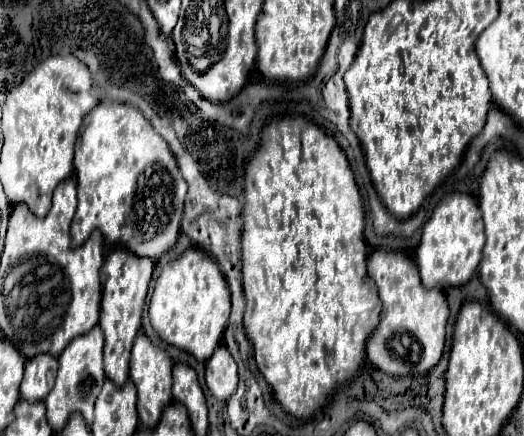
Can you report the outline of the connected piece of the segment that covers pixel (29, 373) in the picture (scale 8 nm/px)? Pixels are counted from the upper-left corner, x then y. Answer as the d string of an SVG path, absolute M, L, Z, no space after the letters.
M37 355L25 363L25 377L19 385L21 399L33 403L43 401L45 395L53 389L53 379L57 375L57 357Z

